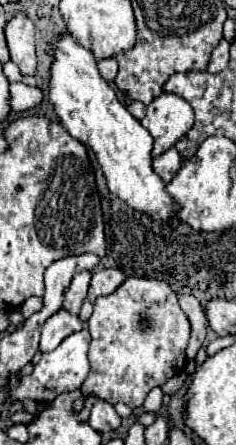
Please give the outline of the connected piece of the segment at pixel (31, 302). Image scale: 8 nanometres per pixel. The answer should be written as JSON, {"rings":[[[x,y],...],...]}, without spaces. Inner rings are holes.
{"rings":[[[33,296],[33,298],[29,298],[29,300],[21,306],[21,312],[23,312],[25,318],[29,318],[29,316],[33,316],[35,312],[39,312],[41,308],[43,308],[43,300],[37,298],[37,296]]]}

